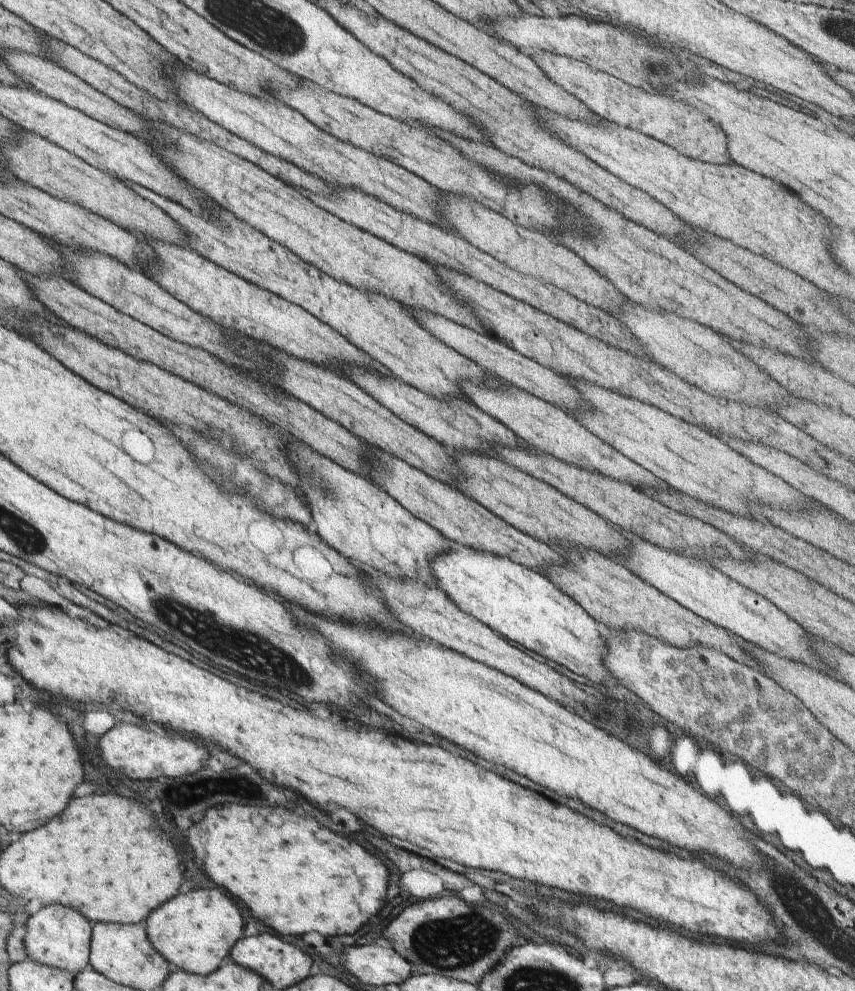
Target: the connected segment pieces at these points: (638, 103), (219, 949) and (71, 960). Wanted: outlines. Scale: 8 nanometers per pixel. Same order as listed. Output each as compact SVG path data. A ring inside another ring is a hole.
M531 50L529 54L548 78L579 98L598 117L666 143L687 157L717 165L730 163L731 156L727 149L729 140L722 127L688 103L656 92L649 93L626 84L611 74L596 70L585 62L564 55L542 50Z
M218 888L176 895L160 905L146 921L147 937L152 946L172 964L173 969L197 975L214 973L220 968L222 960L240 940L245 928L238 906Z
M62 904L48 905L29 917L25 925L27 933L23 941L30 960L75 975L88 968L93 930L90 921L79 911Z

